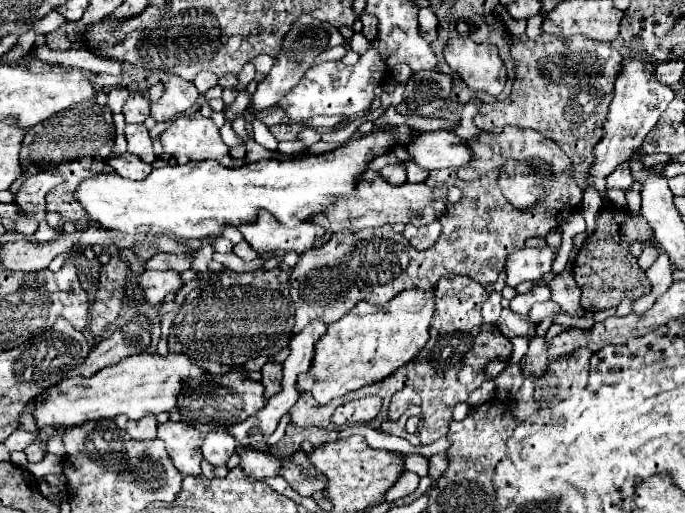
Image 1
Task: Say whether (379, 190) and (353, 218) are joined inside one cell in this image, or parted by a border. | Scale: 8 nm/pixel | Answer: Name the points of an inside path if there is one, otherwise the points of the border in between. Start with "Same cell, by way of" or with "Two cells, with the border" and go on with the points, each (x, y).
Same cell, by way of (368, 204)

